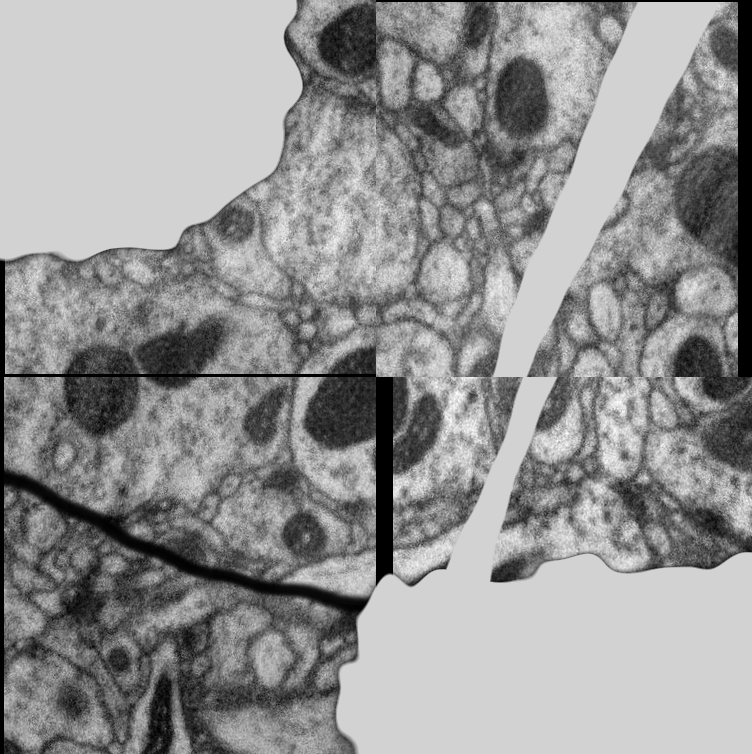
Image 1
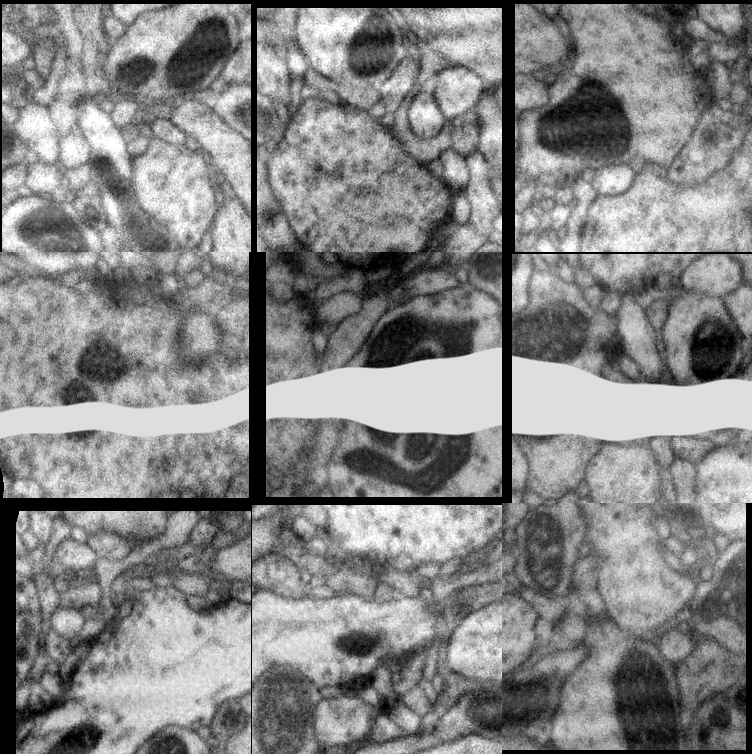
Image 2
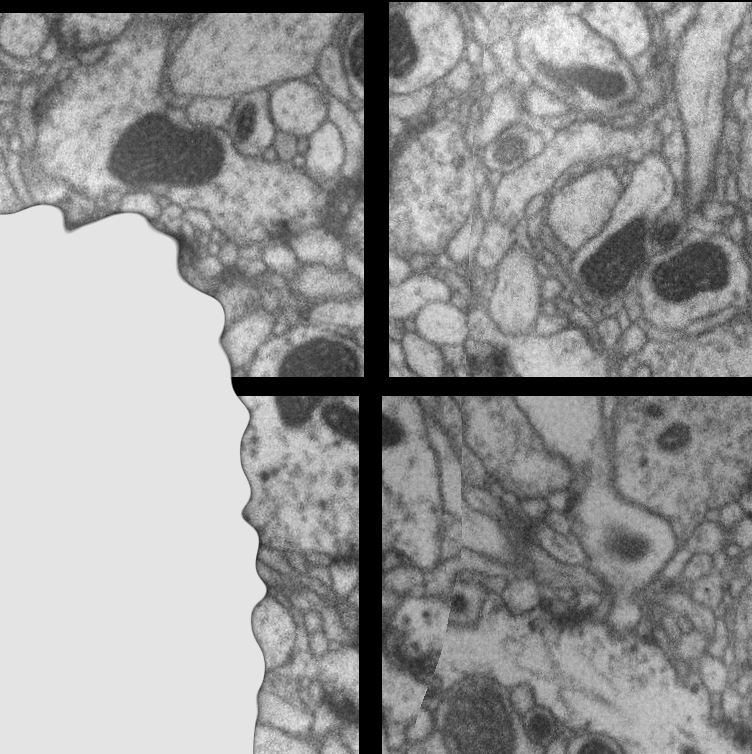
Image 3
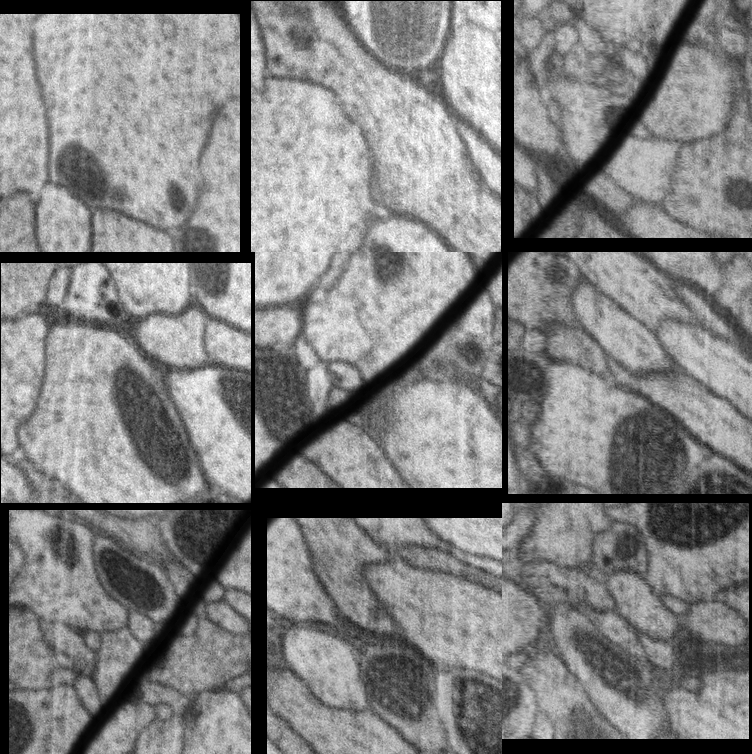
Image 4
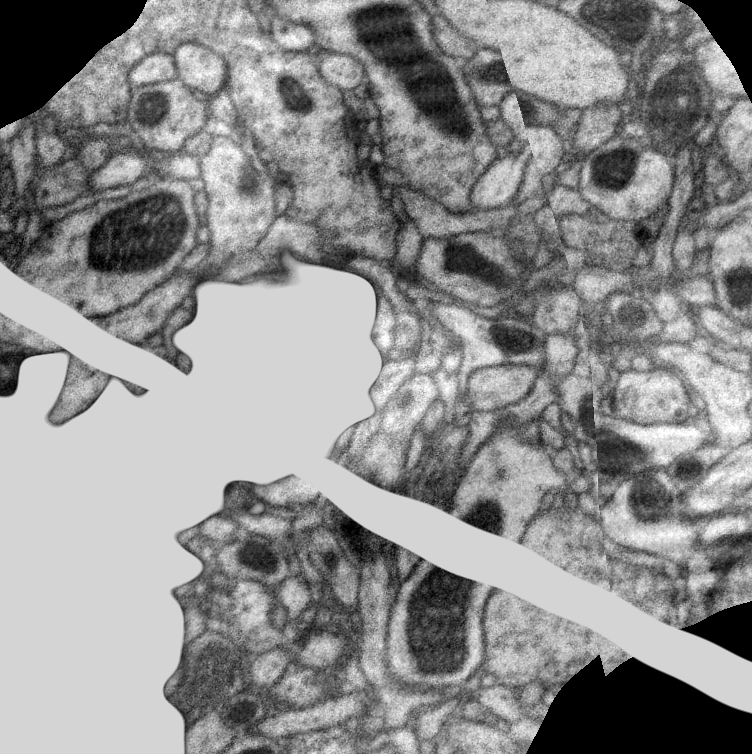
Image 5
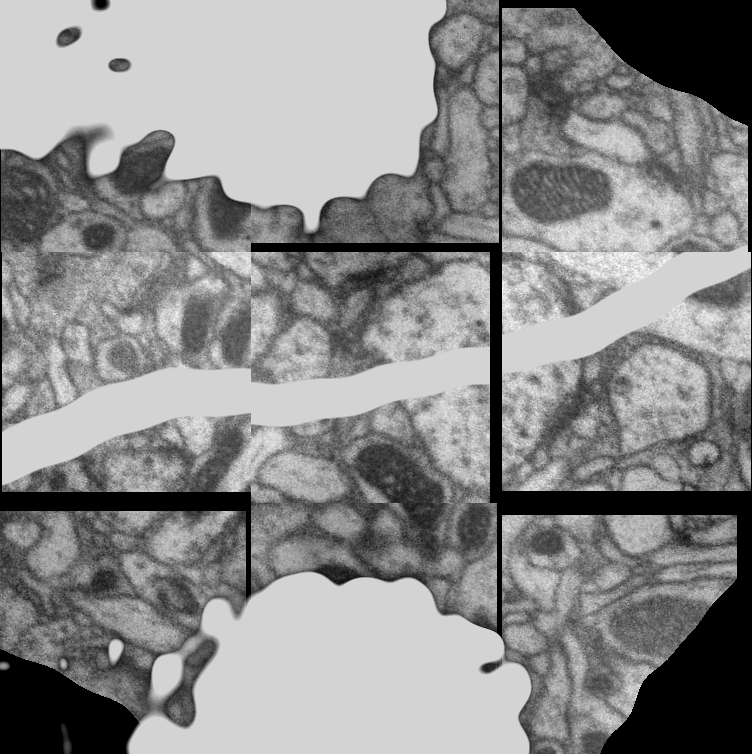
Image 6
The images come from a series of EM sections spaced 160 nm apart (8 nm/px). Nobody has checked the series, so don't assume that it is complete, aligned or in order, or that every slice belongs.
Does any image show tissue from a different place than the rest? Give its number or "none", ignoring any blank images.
4

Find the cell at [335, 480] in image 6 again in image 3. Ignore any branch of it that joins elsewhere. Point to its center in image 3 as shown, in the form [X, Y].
[514, 301]

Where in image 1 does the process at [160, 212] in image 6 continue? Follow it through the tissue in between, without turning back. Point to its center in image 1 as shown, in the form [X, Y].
[428, 86]

